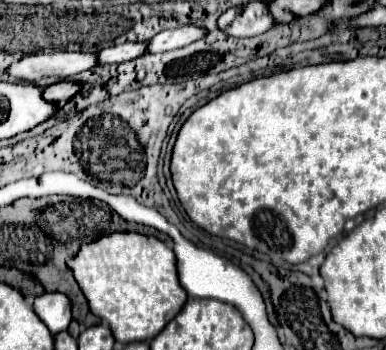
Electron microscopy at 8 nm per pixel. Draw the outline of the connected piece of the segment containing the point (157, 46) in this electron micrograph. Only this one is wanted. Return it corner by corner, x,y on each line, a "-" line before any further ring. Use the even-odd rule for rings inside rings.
185,25
179,29
171,29
171,31
161,31
149,41
149,53
165,53
165,51
185,47
193,41
203,39
207,33
209,31
205,27
195,27
195,25

